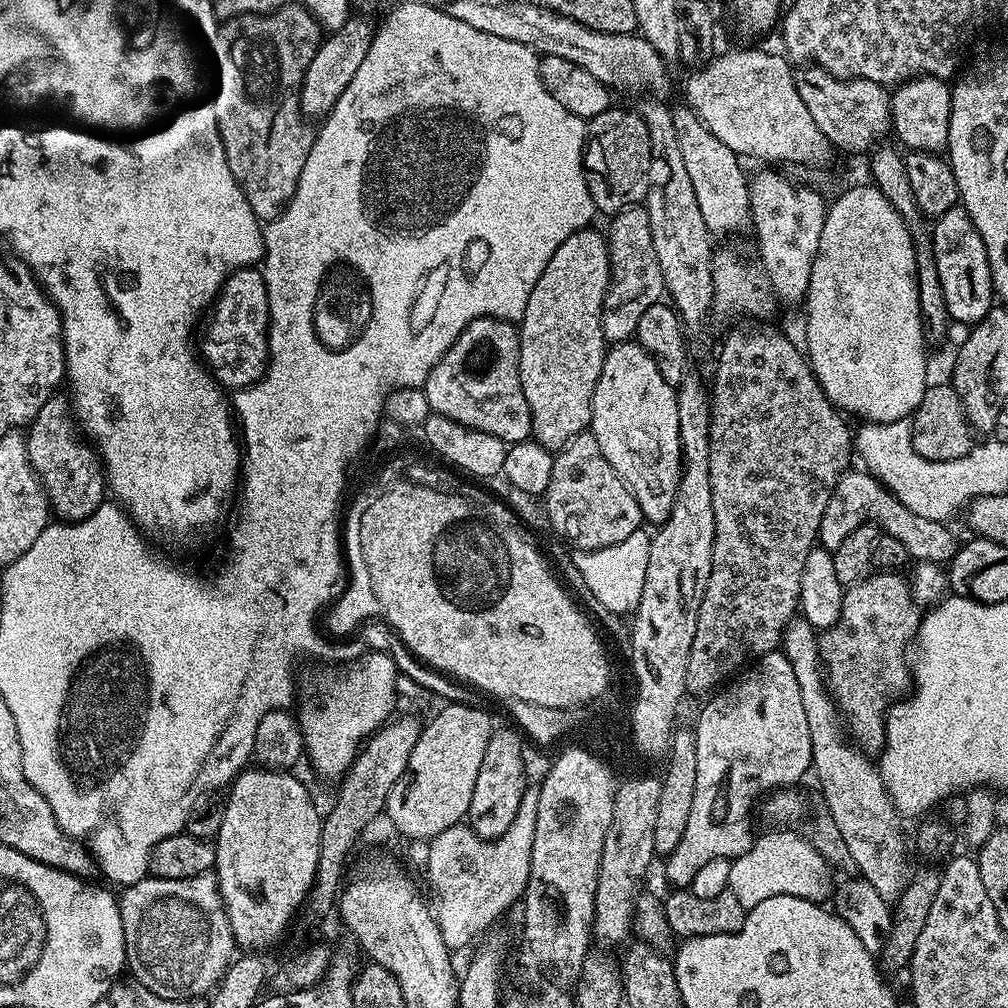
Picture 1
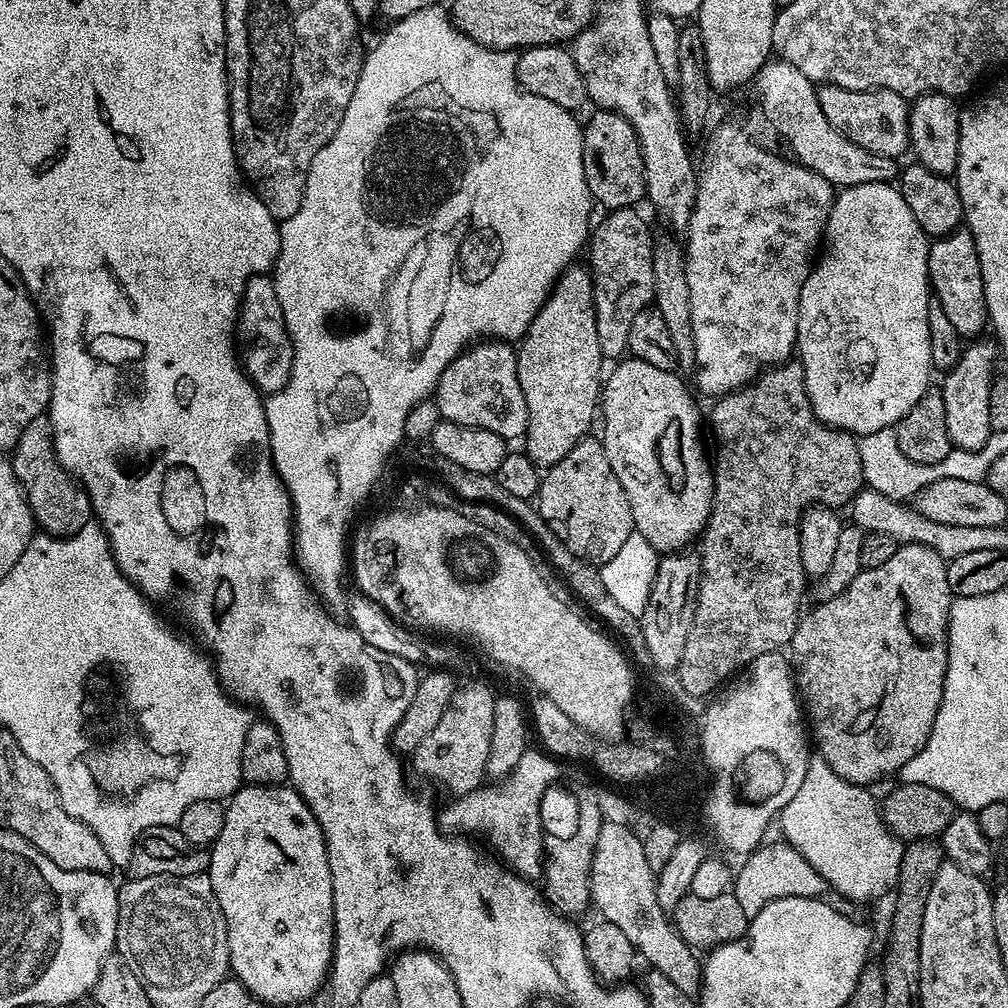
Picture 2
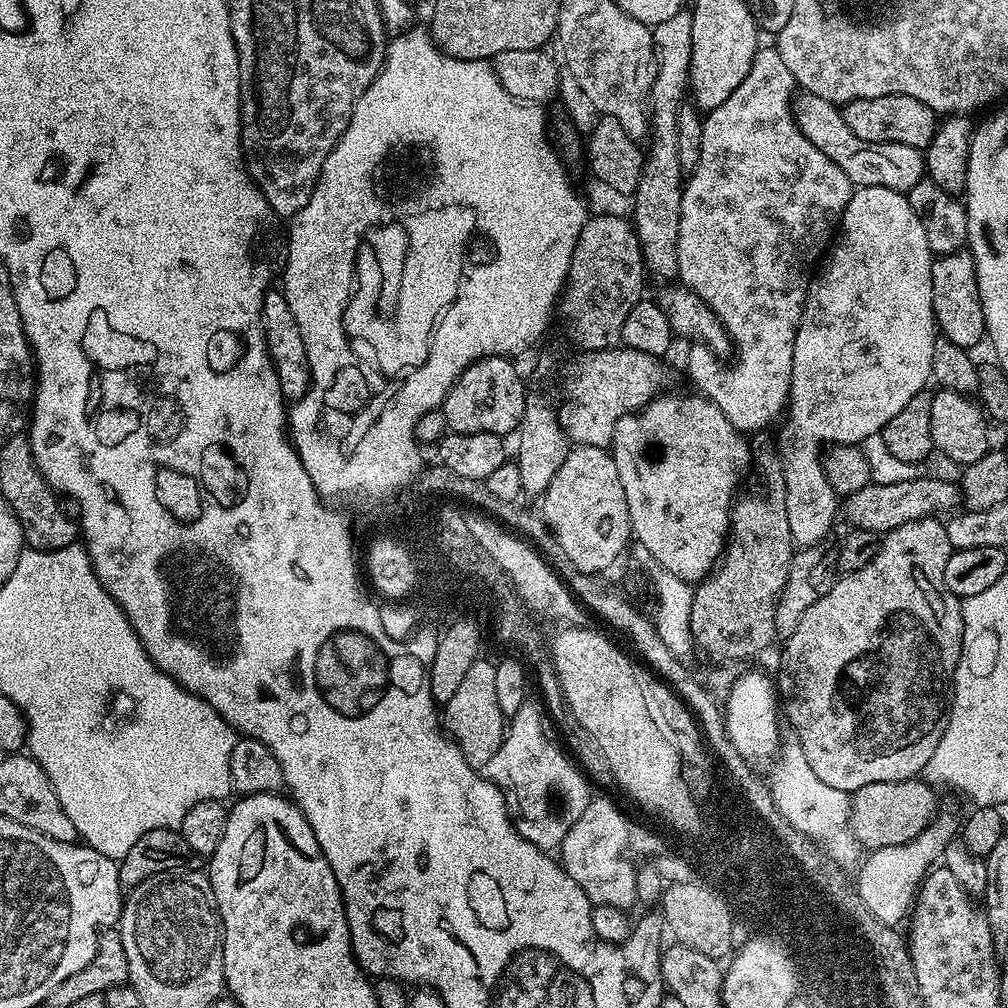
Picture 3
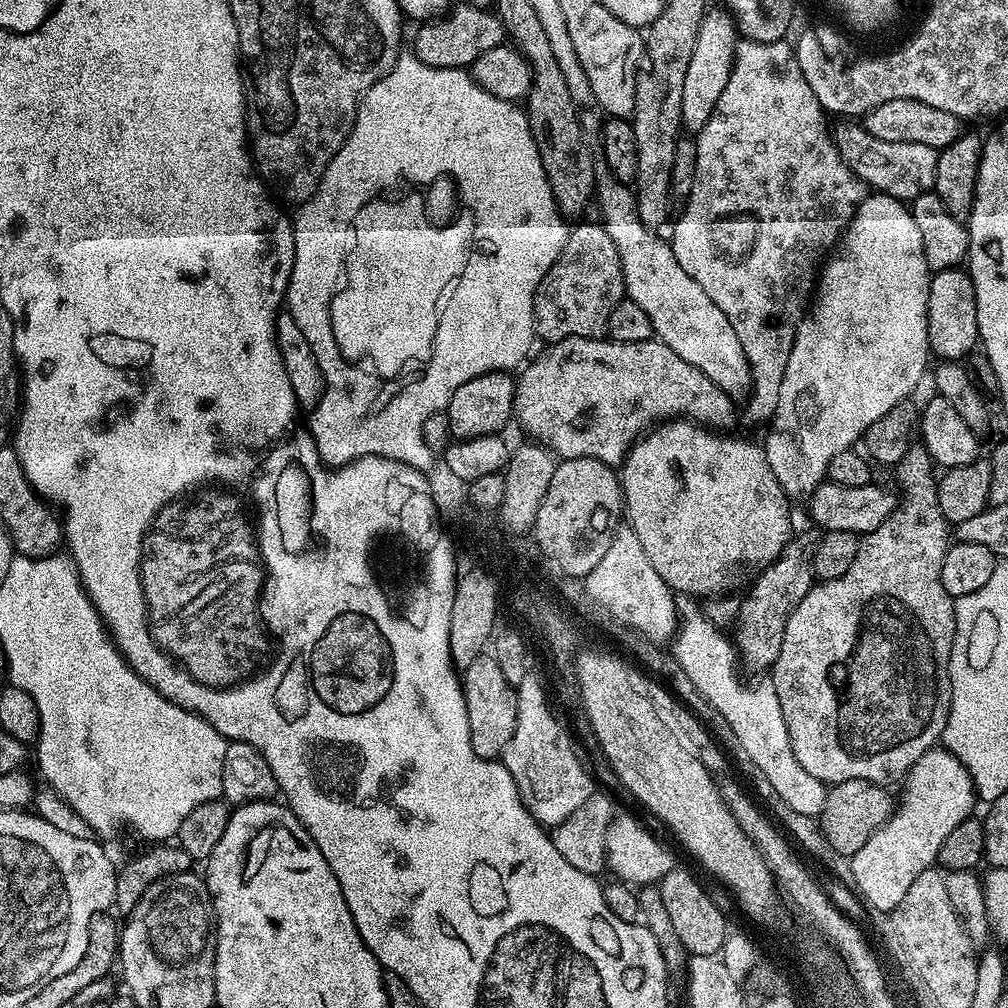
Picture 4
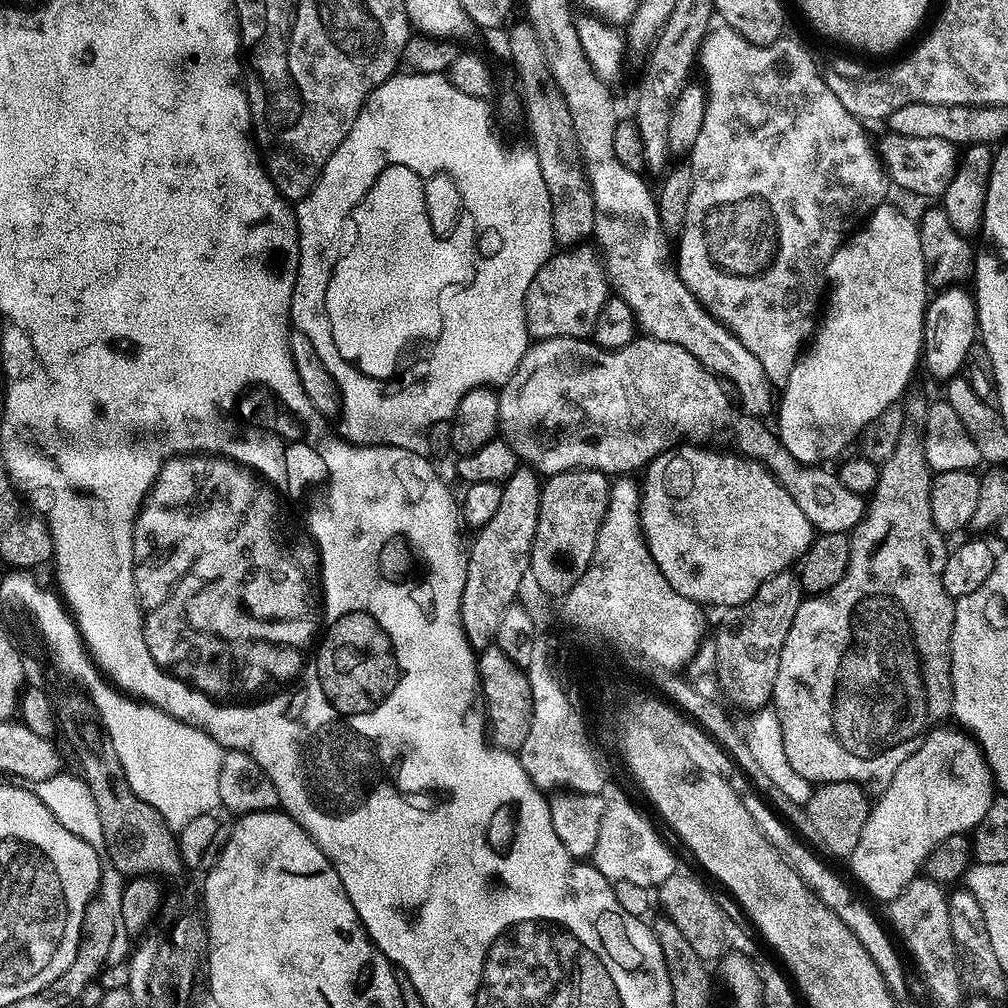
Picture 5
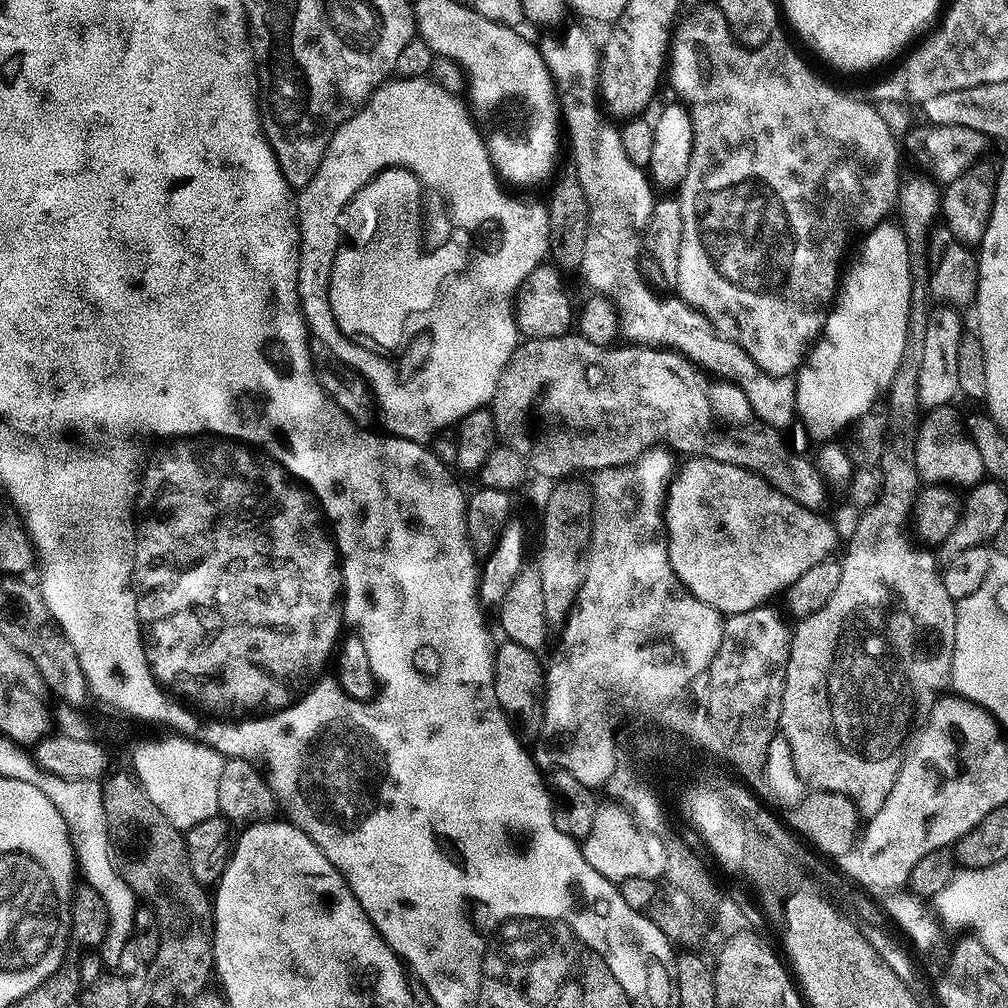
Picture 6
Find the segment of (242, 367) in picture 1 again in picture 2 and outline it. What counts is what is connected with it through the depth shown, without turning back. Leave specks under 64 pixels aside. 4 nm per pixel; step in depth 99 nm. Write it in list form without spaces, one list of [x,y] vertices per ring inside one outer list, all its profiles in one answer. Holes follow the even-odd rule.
[[[256,275],[245,284],[238,326],[243,335],[248,335],[250,344],[242,350],[245,375],[263,395],[269,396],[284,389],[292,377],[293,344],[285,328],[285,314],[282,313],[275,279],[271,275]]]

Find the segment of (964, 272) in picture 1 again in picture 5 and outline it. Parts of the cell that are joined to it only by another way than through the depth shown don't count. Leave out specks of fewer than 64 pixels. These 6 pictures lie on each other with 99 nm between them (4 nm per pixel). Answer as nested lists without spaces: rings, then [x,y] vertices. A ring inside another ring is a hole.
[[[964,286],[941,288],[929,299],[924,309],[922,364],[939,382],[947,382],[961,375],[966,362],[966,350],[970,350],[970,346],[978,340],[976,302],[973,293],[966,289]]]

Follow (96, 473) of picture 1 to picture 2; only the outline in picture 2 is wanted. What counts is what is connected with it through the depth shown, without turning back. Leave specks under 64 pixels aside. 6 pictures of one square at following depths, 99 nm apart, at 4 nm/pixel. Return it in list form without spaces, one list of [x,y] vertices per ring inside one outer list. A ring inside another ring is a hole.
[[[47,415],[34,418],[34,422],[30,422],[30,426],[26,426],[26,430],[22,430],[16,447],[11,449],[10,459],[14,474],[24,491],[24,497],[28,499],[35,527],[41,533],[49,536],[73,536],[78,534],[78,530],[82,530],[82,526],[93,523],[94,513],[87,490],[80,487],[72,475],[58,462],[56,451],[52,445],[52,427],[48,425]]]

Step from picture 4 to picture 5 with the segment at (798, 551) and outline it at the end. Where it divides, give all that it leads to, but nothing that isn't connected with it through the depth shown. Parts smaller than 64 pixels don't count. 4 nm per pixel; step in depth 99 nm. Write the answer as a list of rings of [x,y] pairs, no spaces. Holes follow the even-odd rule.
[[[786,571],[762,582],[745,604],[723,609],[724,617],[716,628],[716,676],[730,703],[756,713],[769,707],[774,678],[778,678],[782,642],[790,634],[790,622],[794,622],[801,599],[799,579]]]

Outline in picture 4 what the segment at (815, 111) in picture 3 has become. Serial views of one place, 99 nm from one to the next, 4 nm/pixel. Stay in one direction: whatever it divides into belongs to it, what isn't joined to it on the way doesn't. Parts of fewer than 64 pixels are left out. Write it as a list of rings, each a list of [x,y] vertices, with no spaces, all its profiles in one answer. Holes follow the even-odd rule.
[[[840,122],[834,128],[834,143],[840,157],[848,163],[849,168],[863,180],[869,189],[896,200],[911,202],[923,192],[933,191],[936,182],[937,149],[924,146],[918,142],[882,142],[862,134],[859,127],[852,122]]]

